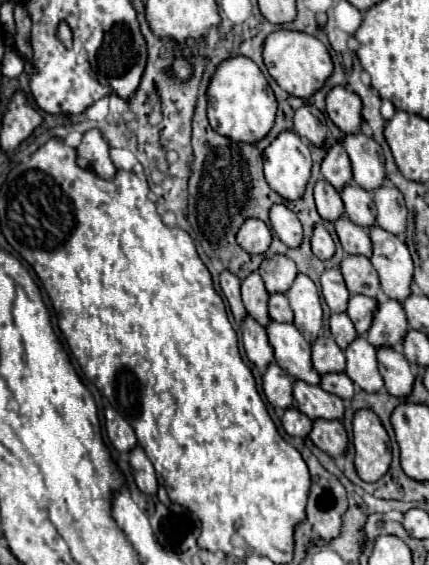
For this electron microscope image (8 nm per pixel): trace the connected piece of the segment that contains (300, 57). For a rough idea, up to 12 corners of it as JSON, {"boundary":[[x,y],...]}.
{"boundary":[[271,33],[263,59],[277,85],[309,99],[333,73],[327,47]]}

